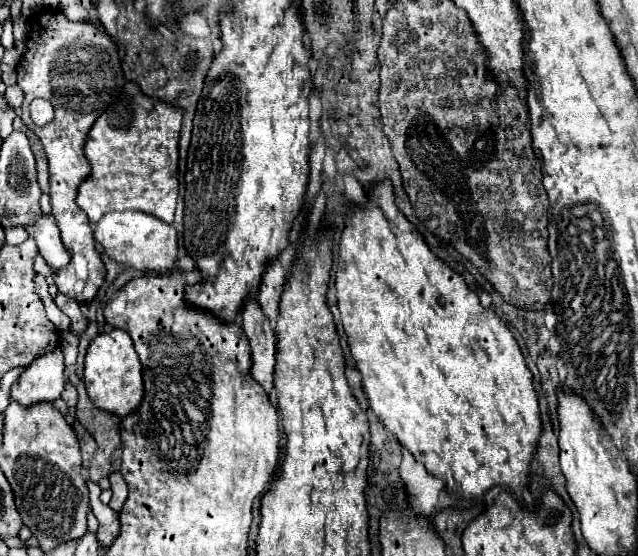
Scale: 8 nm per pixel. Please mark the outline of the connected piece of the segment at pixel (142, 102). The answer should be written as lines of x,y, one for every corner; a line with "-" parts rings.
126,80
118,106
108,108
92,126
86,142
86,156
92,164
92,174
82,182
76,204
86,212
92,224
96,224
106,212
114,210
142,210
154,214
164,222
172,222
178,198
178,136
184,110
172,106
160,98
146,96
134,80

